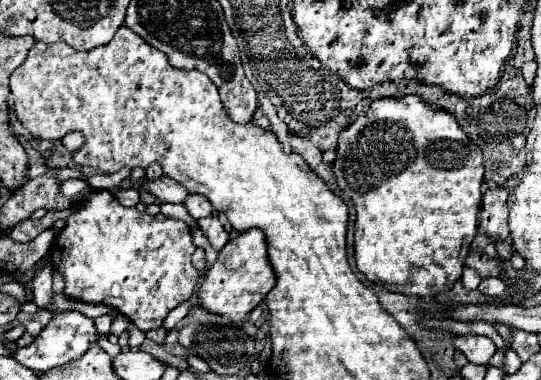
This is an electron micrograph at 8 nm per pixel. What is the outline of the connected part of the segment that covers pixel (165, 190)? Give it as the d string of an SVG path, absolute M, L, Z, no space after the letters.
M161 177L157 181L145 181L145 191L151 191L161 203L185 203L185 197L189 195L187 189L173 179Z

